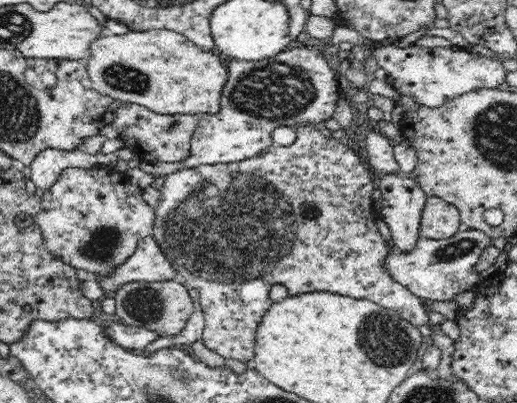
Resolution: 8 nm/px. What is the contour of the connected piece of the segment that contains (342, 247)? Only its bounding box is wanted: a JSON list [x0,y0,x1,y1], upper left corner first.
[152,125,428,364]

